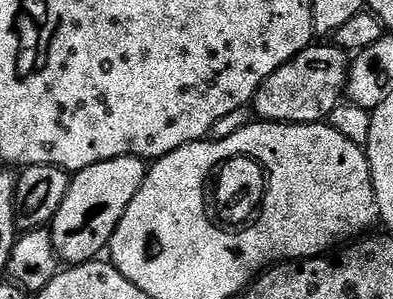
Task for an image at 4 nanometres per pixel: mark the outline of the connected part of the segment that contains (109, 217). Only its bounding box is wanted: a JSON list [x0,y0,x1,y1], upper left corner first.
[48,156,147,266]

